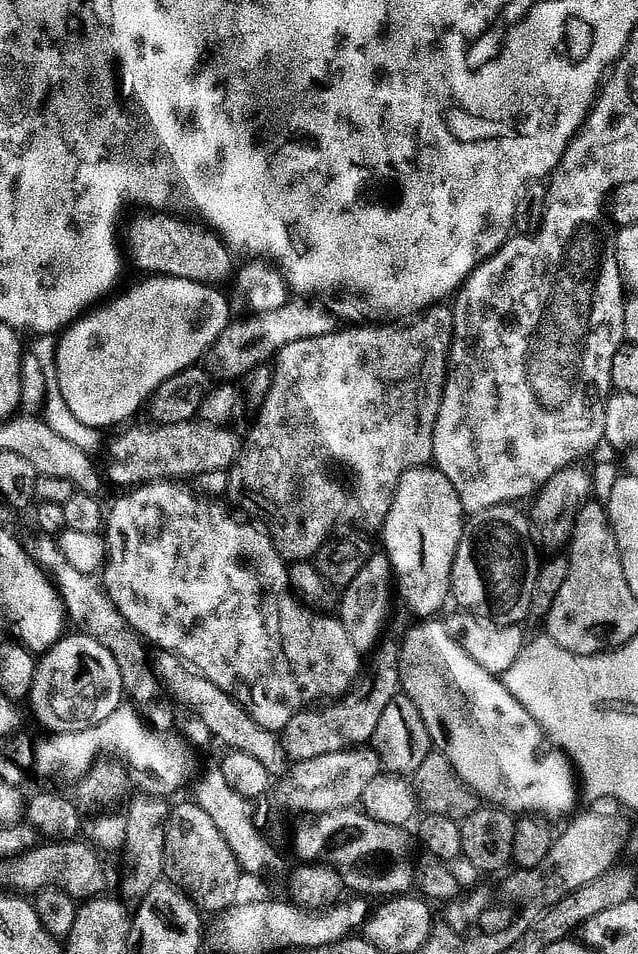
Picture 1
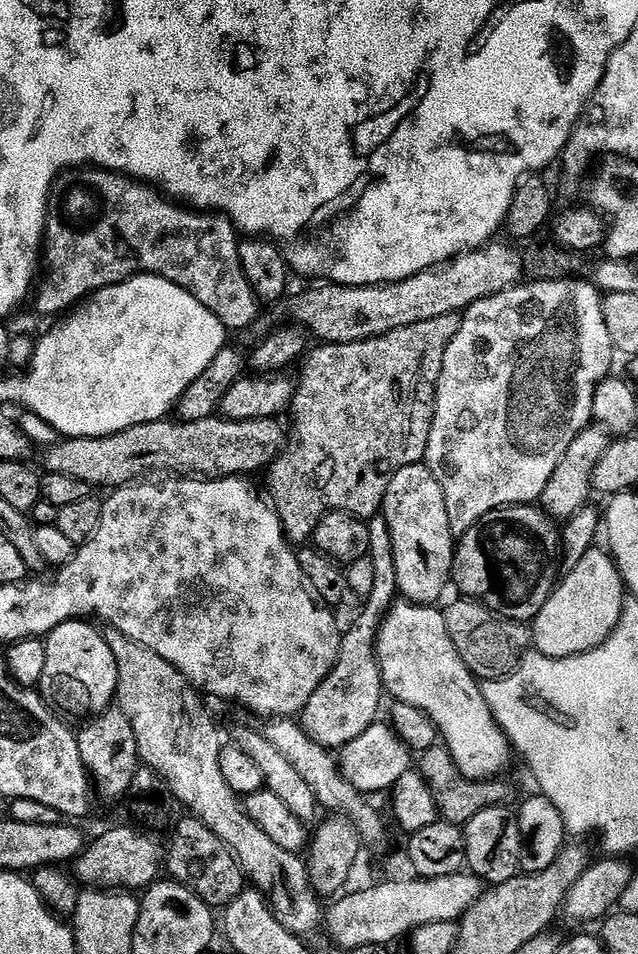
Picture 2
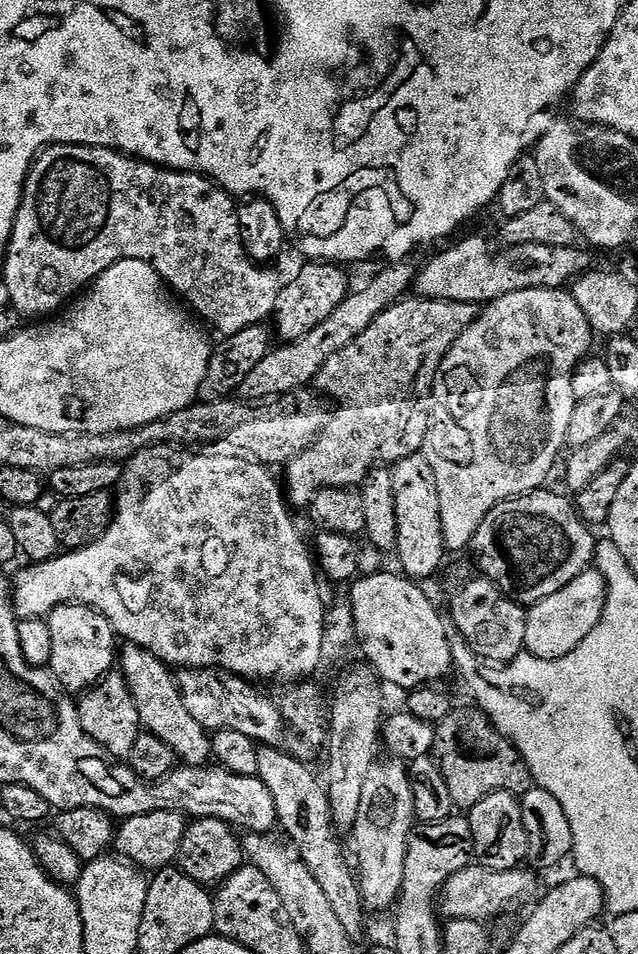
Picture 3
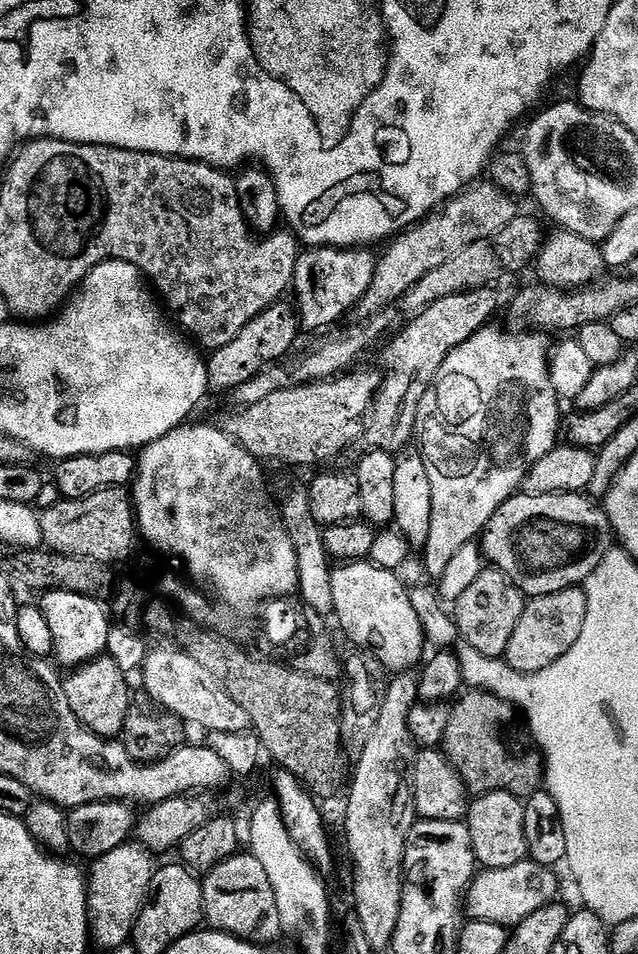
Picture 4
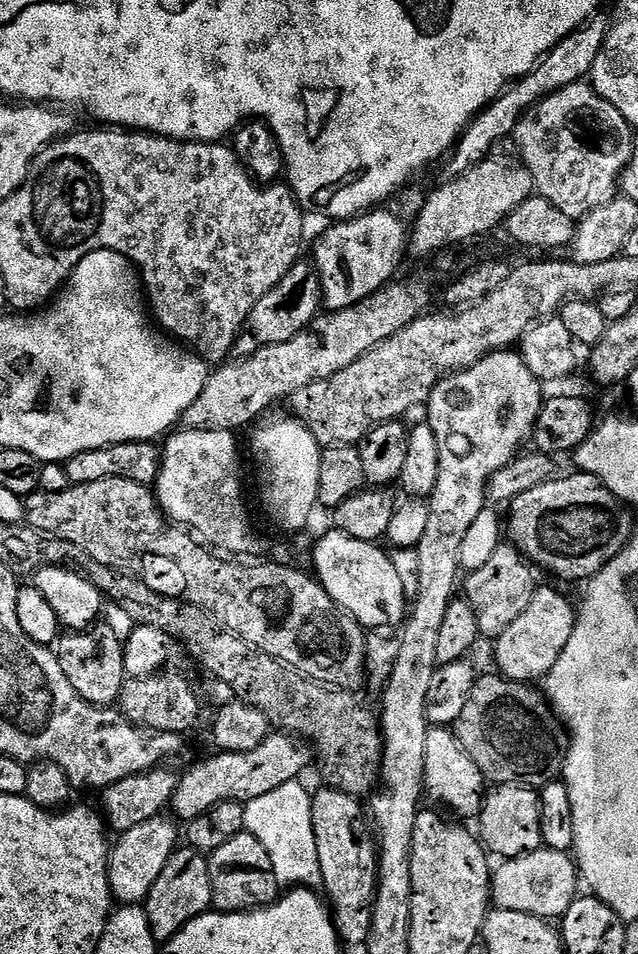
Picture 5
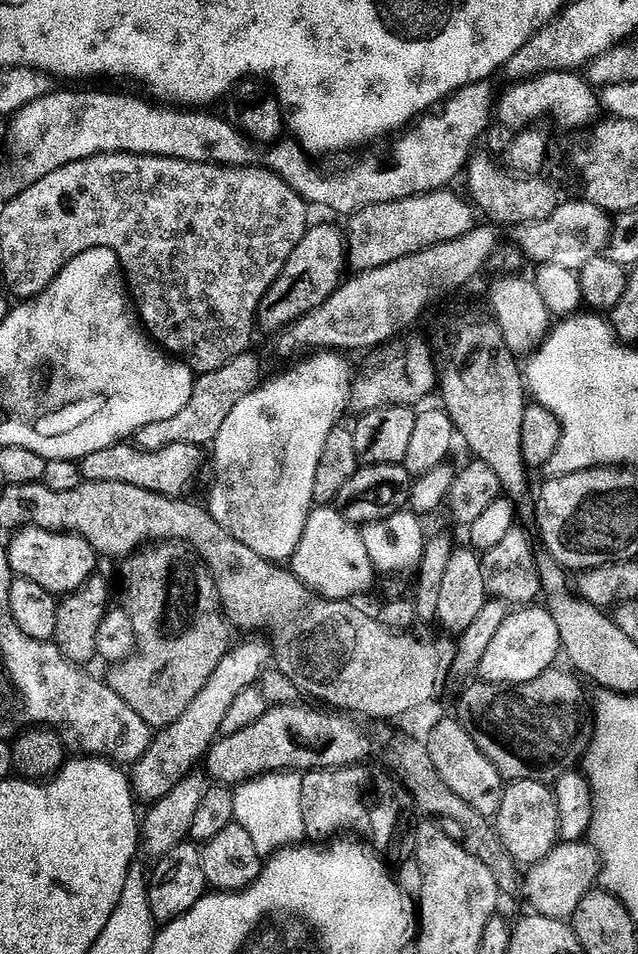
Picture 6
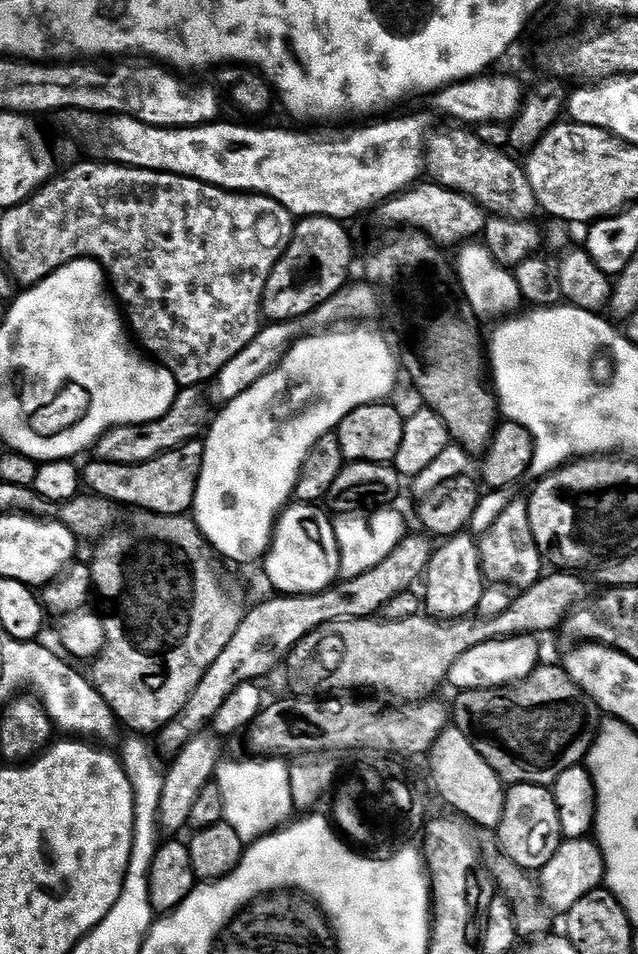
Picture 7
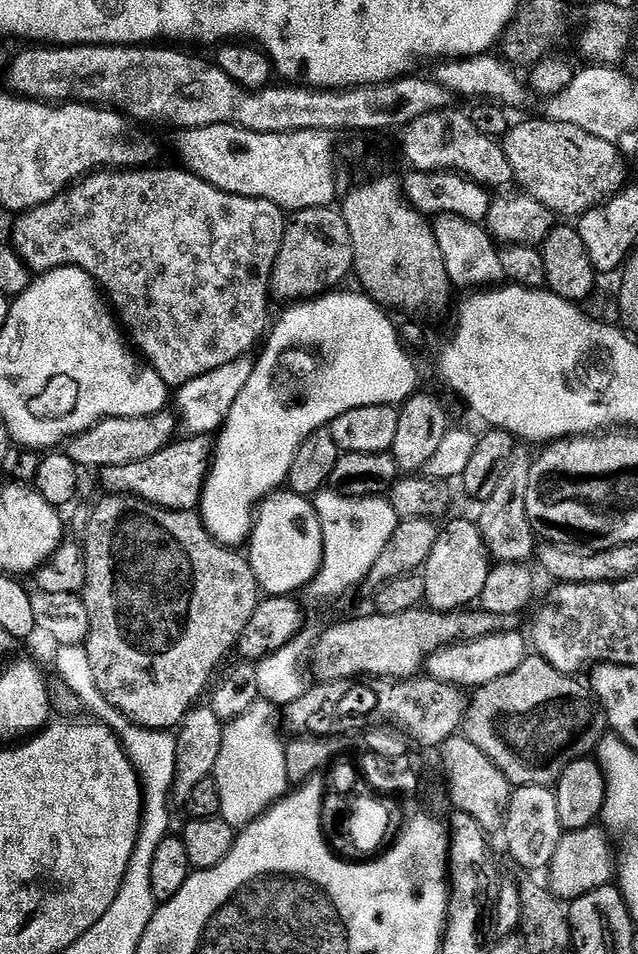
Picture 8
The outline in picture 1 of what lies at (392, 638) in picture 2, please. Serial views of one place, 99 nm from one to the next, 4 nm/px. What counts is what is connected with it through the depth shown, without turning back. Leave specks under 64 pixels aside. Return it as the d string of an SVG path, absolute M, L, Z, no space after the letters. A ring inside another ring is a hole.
M420 622L417 628L410 629L398 659L403 695L418 706L435 751L444 755L464 784L489 805L513 814L539 814L544 818L566 815L576 804L576 788L578 792L573 765L560 754L544 756L540 749L539 724L497 677L482 670L482 666L466 654L459 639L448 633L447 623L436 623L440 622Z

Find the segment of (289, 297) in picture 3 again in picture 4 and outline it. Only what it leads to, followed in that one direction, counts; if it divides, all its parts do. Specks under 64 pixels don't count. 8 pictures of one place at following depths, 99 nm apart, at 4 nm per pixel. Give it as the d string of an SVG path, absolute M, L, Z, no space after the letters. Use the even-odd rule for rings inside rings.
M312 246L301 251L296 260L294 304L300 313L300 326L305 333L331 329L341 323L339 320L348 311L352 312L357 307L374 279L378 256L372 251L368 246Z

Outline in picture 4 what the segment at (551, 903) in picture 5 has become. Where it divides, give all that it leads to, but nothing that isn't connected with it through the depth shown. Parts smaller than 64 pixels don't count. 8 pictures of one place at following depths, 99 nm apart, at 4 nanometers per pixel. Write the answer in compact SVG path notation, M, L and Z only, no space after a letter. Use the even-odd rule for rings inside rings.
M534 859L523 860L514 866L505 868L484 868L471 881L466 893L466 912L472 920L486 920L505 926L521 924L534 910L542 910L542 906L553 903L557 899L556 891L560 884L551 867L540 864Z

